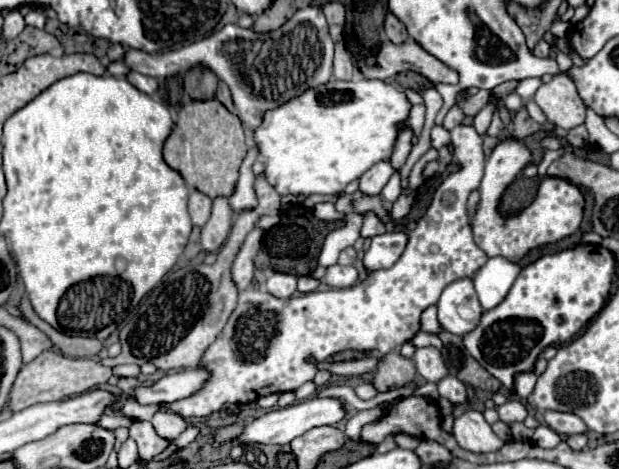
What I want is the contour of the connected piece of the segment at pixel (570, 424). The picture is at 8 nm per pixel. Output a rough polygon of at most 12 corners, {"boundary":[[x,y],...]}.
{"boundary":[[545,411],[545,423],[559,435],[585,433],[573,413]]}

